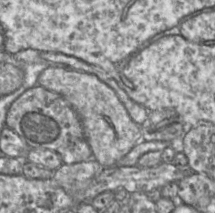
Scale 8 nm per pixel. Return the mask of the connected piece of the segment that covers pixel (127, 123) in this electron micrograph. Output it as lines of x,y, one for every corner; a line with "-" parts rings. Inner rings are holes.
56,63
41,72
38,84
61,95
76,111
93,158
102,167
116,165
142,140
141,126
132,120
115,91
95,75

